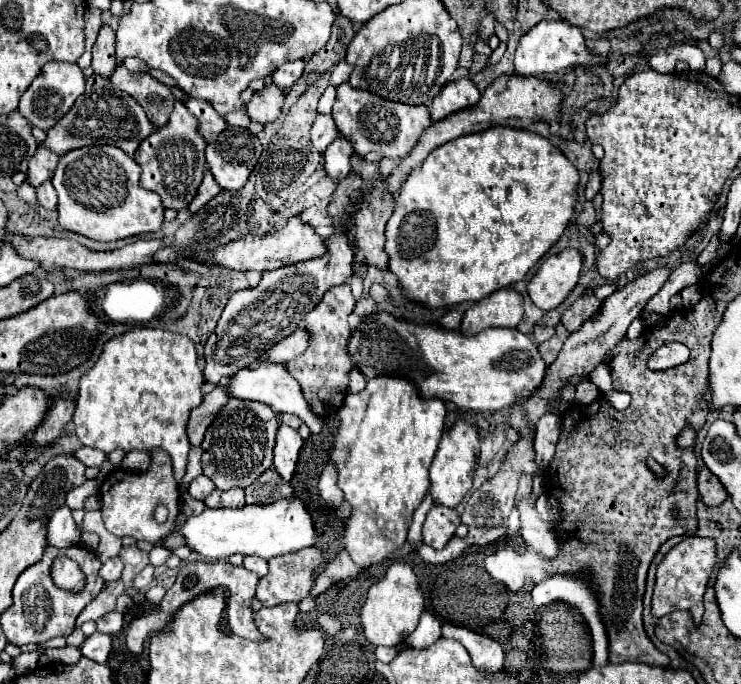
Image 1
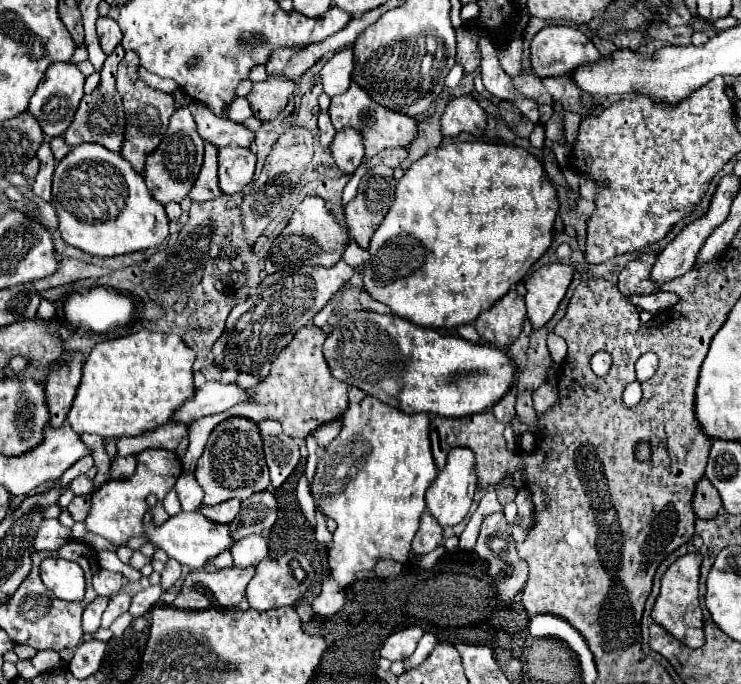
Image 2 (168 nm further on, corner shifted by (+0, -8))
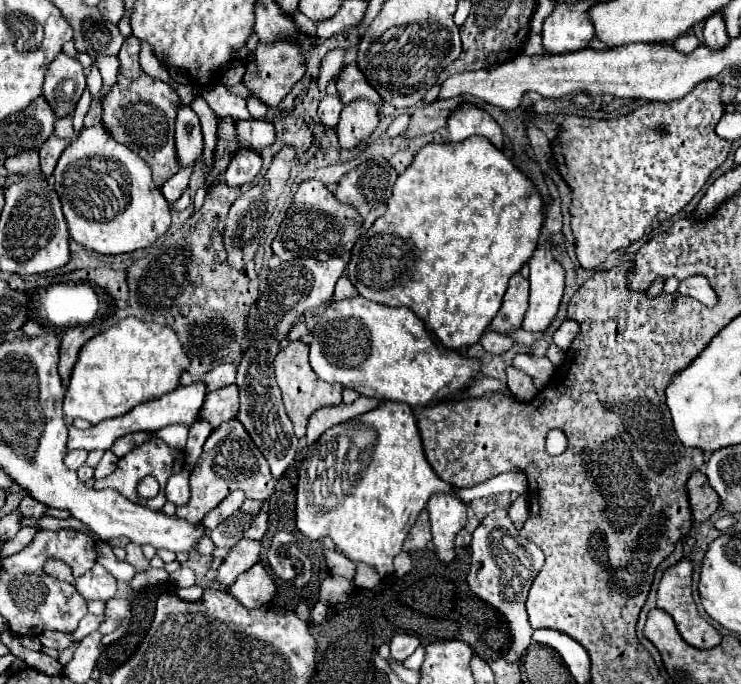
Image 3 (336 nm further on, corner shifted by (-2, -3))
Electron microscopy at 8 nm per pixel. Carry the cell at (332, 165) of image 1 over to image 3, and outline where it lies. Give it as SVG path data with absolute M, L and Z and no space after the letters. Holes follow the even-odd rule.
M359 99L351 105L345 105L345 109L341 111L341 121L337 125L339 145L349 151L355 151L359 145L367 145L377 123L379 117L373 103Z

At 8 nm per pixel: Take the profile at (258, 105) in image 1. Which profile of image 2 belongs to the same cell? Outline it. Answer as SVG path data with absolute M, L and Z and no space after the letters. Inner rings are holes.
M269 76L265 82L253 84L251 92L245 98L249 100L253 114L265 122L279 116L279 112L287 106L287 100L293 94L293 90L295 90L293 80Z

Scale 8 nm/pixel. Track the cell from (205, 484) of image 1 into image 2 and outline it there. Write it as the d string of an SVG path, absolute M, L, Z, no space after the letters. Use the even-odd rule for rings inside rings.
M183 472L179 480L175 482L175 492L179 496L183 510L197 510L203 498L201 486L197 486L197 480L193 478L193 472Z

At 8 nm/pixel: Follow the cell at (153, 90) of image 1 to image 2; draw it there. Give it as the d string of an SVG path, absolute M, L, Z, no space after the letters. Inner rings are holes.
M127 52L125 58L119 62L119 74L117 74L117 90L123 98L123 106L125 106L125 136L123 136L123 144L121 144L121 156L131 162L131 166L137 172L145 170L145 160L149 154L153 154L153 150L157 150L157 146L161 144L161 138L169 126L169 118L175 112L175 102L171 94L159 92L151 86L147 86L143 82L143 78L139 78L139 58L133 52Z

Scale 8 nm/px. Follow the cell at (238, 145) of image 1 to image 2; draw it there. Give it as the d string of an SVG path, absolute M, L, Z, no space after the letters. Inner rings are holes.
M219 148L219 188L225 194L241 192L253 178L255 154L249 148Z

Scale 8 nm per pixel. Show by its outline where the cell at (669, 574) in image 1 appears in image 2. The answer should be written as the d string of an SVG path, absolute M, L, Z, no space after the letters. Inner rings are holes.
M695 552L677 558L661 578L661 592L653 606L653 620L689 648L699 648L705 644L703 614L697 600L699 598L699 564L701 564L701 556Z

